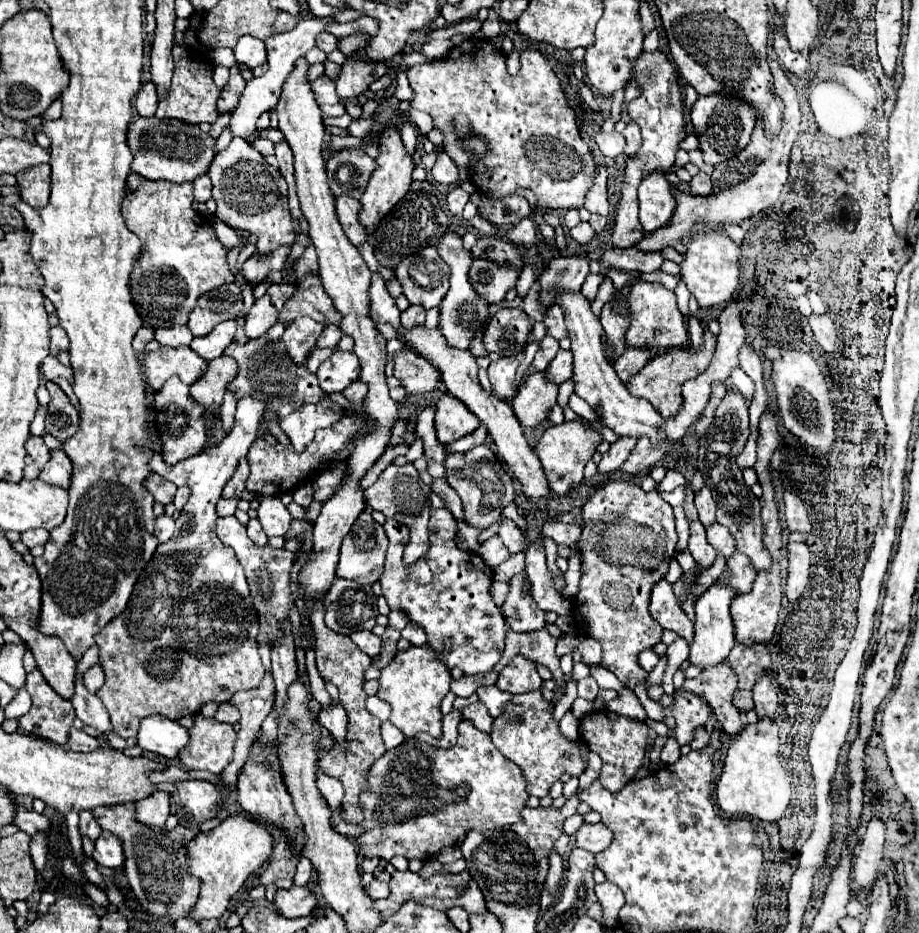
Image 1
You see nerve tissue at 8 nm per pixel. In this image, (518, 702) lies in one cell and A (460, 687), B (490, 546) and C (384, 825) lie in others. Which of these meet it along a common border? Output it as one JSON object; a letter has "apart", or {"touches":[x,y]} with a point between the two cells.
{"A":"apart","B":"apart","C":{"touches":[512,761]}}

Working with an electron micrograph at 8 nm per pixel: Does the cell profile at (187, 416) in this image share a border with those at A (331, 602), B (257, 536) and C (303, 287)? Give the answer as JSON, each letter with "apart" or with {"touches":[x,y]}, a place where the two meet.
{"A":"apart","B":"apart","C":"apart"}

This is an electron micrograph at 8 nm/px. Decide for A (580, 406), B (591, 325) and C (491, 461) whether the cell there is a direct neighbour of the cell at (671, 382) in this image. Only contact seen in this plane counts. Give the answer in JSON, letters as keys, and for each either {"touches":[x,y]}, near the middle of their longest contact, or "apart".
{"A":"apart","B":{"touches":[644,398]},"C":"apart"}

